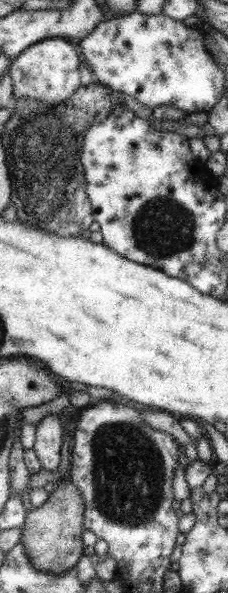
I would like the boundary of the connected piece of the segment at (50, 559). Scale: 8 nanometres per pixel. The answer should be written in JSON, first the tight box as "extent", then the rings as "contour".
{"extent":[19,481,85,573],"contour":[[[69,481],[66,484],[55,485],[52,492],[47,494],[45,503],[28,511],[21,527],[19,543],[27,551],[32,566],[51,573],[63,573],[72,569],[82,554],[80,534],[85,530],[85,508],[83,494]]]}

